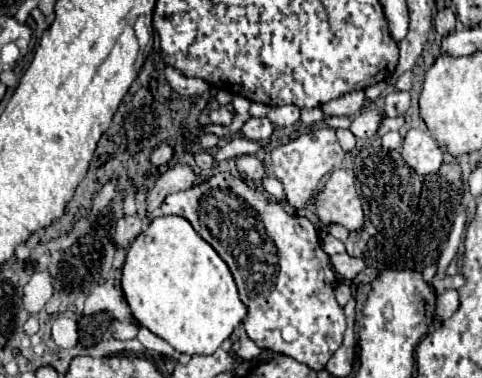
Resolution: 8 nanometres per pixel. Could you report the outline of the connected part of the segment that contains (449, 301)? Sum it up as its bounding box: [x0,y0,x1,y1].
[438,290,460,320]

